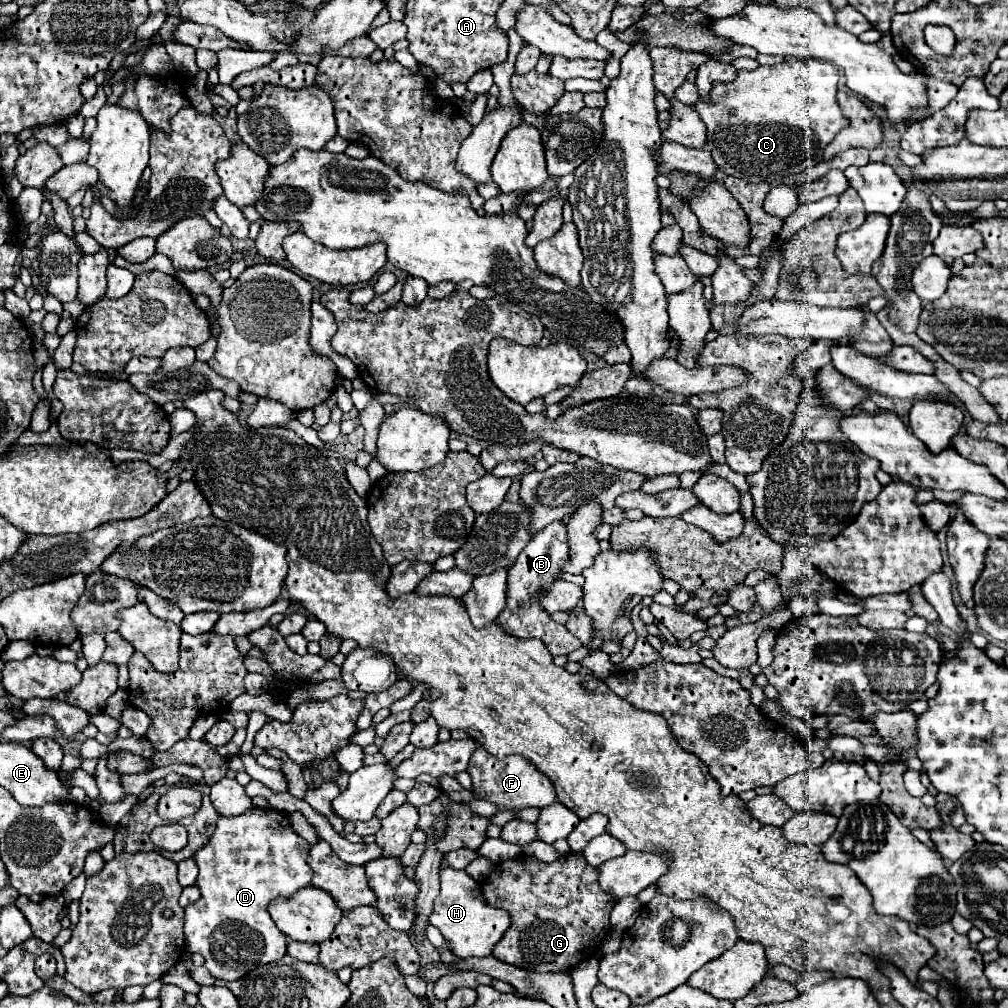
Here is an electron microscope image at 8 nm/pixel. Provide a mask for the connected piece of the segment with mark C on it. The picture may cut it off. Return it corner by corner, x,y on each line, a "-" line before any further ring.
785,59
773,67
757,67
755,71
739,71
731,83
713,83
709,101
699,99
695,111
707,125
707,149
721,171
745,181
781,183
823,159
823,149
833,141
833,135
849,121
843,117
835,93
839,85
839,71
835,65
819,59

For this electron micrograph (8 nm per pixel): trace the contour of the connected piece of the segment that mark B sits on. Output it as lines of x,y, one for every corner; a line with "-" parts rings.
555,521
549,527
537,531
517,557
517,563
509,569
509,579
507,579
507,607
501,611
497,617
497,623
503,625
503,629
509,635
527,639
527,637
537,637
541,639
551,655
569,655
571,651
579,649
581,641
575,635
569,635
567,627
557,625
551,615
541,607
539,603
539,593
543,587
553,585
557,579
563,575
563,565
569,563
569,539
567,539
567,525
563,521

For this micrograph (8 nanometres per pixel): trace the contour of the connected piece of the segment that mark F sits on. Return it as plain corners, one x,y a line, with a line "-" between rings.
483,747
473,753
469,775
473,779
473,791
477,791
483,799
493,801
499,809
525,809
525,807
547,807
555,801
555,787
547,779
545,773
537,771
537,767
521,755
509,755
505,759
497,759
489,755

